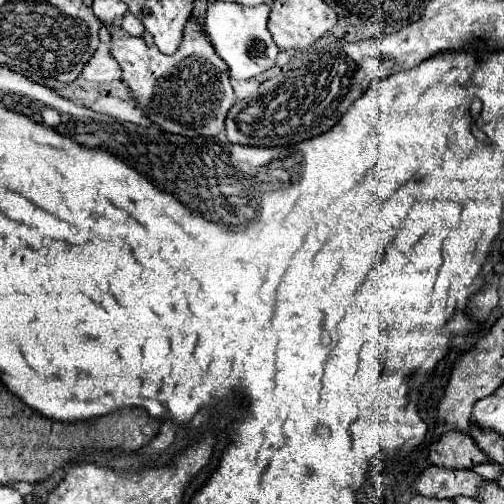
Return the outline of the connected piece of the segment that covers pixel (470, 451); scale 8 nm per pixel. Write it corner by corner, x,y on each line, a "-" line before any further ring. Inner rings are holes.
446,431
438,441
430,445
426,459
428,463
446,469
472,469
474,465
488,463
486,453
476,447
470,435
460,431

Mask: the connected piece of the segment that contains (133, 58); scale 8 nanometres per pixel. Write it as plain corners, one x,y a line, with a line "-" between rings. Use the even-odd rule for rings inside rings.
194,17
188,19
184,39
172,55
148,47
142,37
128,35
120,25
108,25
106,29
112,37
110,55
122,69
122,81
130,87
136,107
140,107
154,125
164,133
186,137
218,137
224,131
224,121
236,103
236,95
230,85
228,65
212,47
200,21

